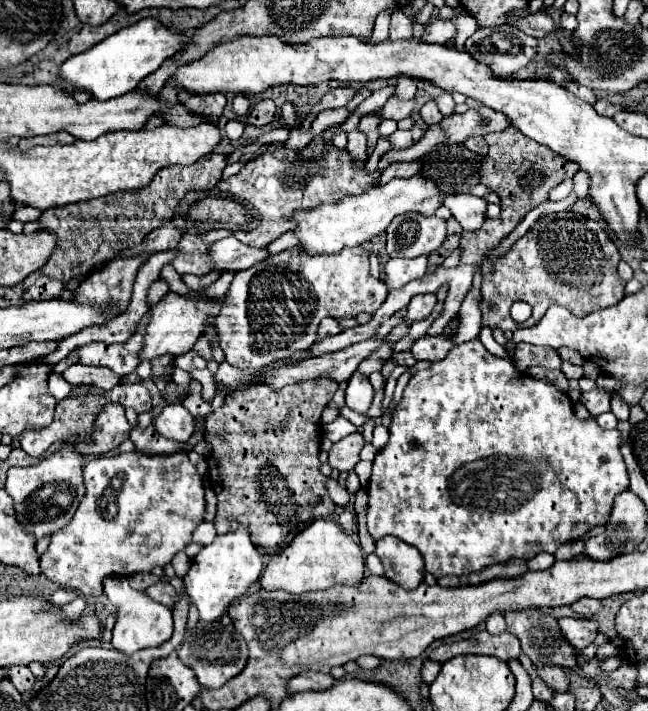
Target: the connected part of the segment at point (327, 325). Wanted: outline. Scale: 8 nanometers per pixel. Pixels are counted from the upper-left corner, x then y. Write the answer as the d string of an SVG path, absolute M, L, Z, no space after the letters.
M323 319L321 325L319 325L319 339L327 337L327 335L337 335L341 331L343 329L341 329L341 325L339 325L337 319Z

